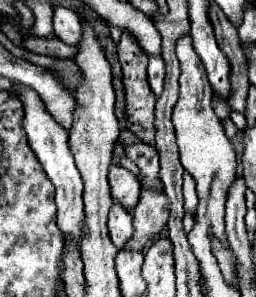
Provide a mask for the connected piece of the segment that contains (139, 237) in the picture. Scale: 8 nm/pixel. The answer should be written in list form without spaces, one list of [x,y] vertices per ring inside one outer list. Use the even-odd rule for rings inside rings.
[[[142,190],[140,202],[134,208],[134,236],[126,242],[122,250],[144,250],[148,240],[152,240],[166,226],[168,220],[168,198],[160,192]]]

